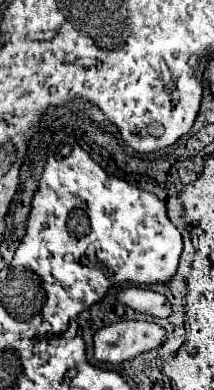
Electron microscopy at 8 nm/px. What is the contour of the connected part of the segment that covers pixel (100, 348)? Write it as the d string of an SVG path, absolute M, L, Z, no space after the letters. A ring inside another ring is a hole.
M120 320L95 332L93 354L99 362L119 366L143 352L157 350L165 342L165 335L165 330L155 323ZM151 336L157 336L157 342L149 342Z

